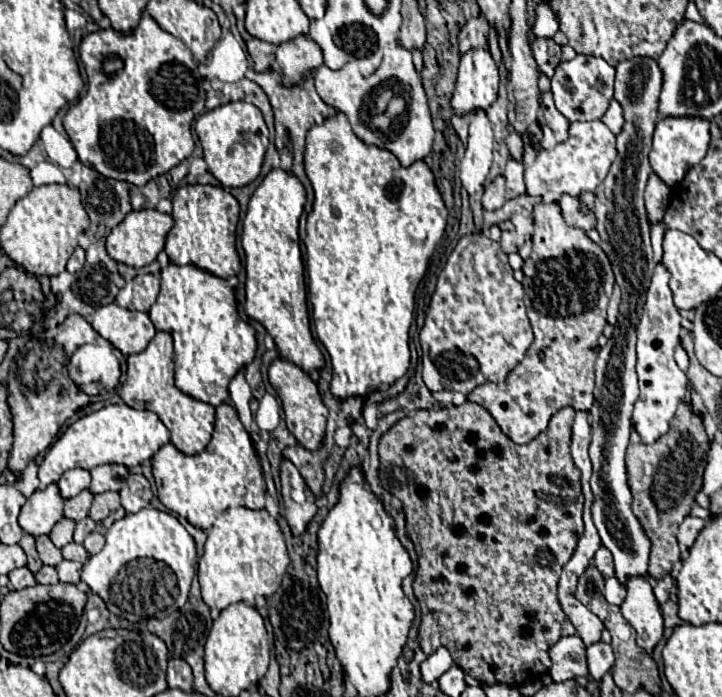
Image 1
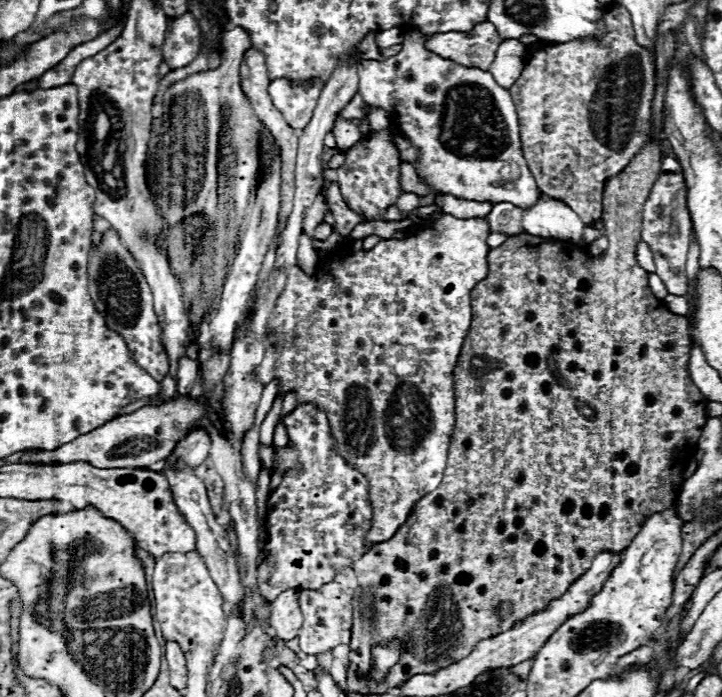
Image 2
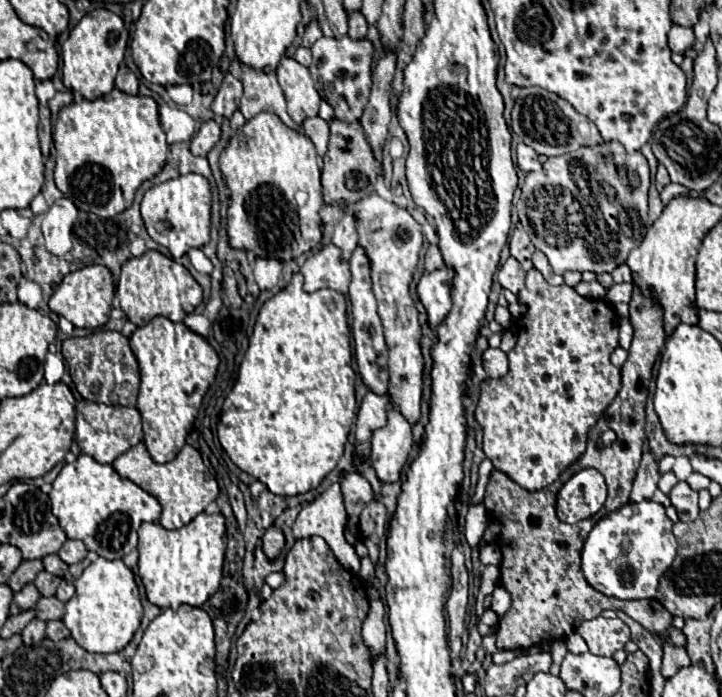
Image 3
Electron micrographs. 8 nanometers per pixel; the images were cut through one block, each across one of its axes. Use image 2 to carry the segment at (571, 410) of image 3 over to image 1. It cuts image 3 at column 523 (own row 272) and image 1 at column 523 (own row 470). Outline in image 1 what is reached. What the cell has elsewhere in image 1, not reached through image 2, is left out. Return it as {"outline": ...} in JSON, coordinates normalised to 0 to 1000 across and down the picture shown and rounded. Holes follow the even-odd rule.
{"outline":[[[745,293],[740,296],[740,359],[737,376],[742,393],[737,399],[726,399],[723,410],[729,416],[729,442],[731,456],[740,473],[740,491],[731,499],[729,514],[704,537],[695,551],[668,551],[648,565],[651,577],[670,582],[681,600],[690,605],[695,620],[715,637],[731,637],[748,620],[756,617],[759,603],[781,582],[792,582],[795,588],[817,588],[823,568],[823,519],[828,514],[828,482],[839,468],[839,439],[845,430],[845,416],[850,410],[848,382],[837,364],[837,359],[823,350],[806,330],[792,327],[781,319],[776,307],[776,296]]]}

